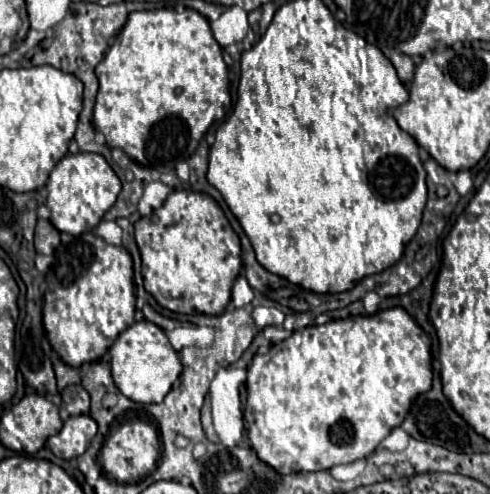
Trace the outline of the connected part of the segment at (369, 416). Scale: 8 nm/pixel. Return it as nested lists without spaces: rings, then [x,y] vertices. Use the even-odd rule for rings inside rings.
[[[393,307],[375,315],[307,325],[285,341],[271,345],[265,355],[255,355],[247,369],[245,421],[257,457],[277,473],[325,471],[333,465],[369,457],[377,445],[399,427],[413,399],[431,389],[431,339],[403,309]]]

